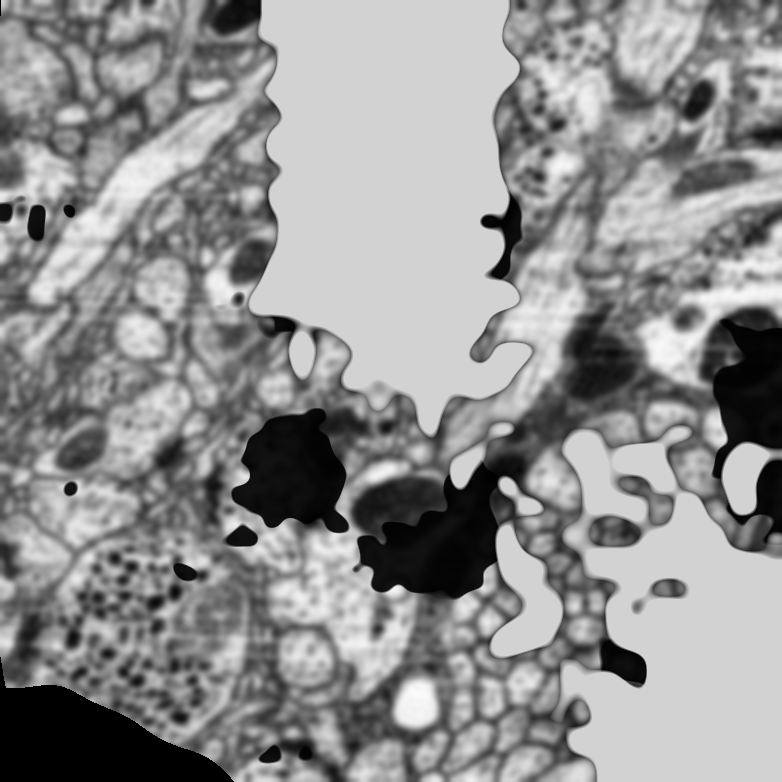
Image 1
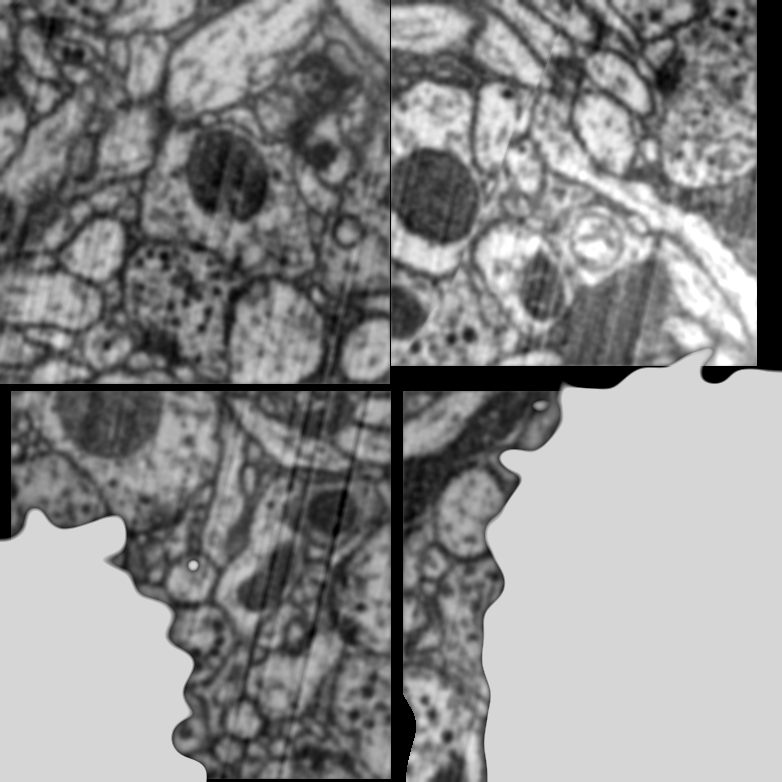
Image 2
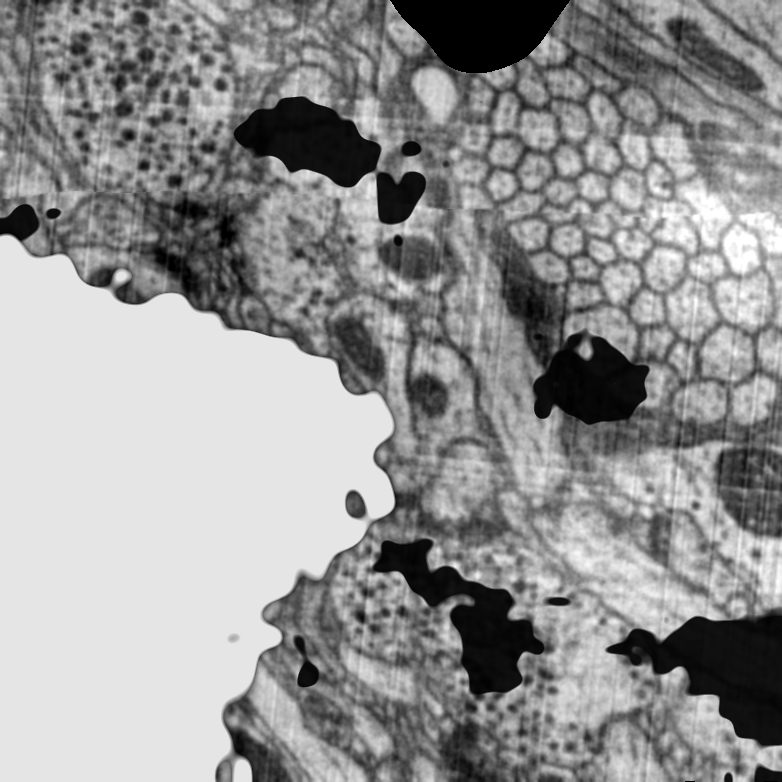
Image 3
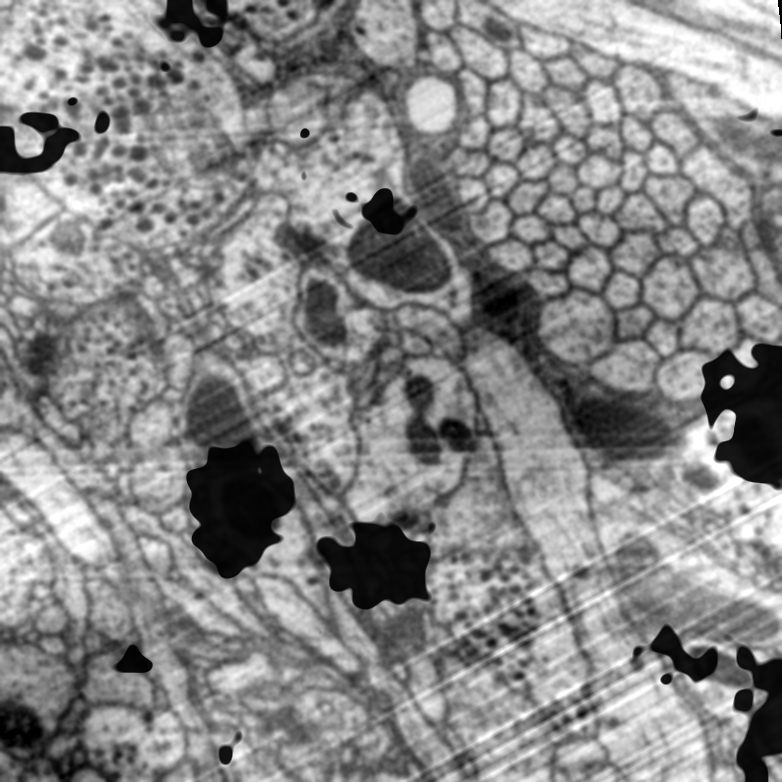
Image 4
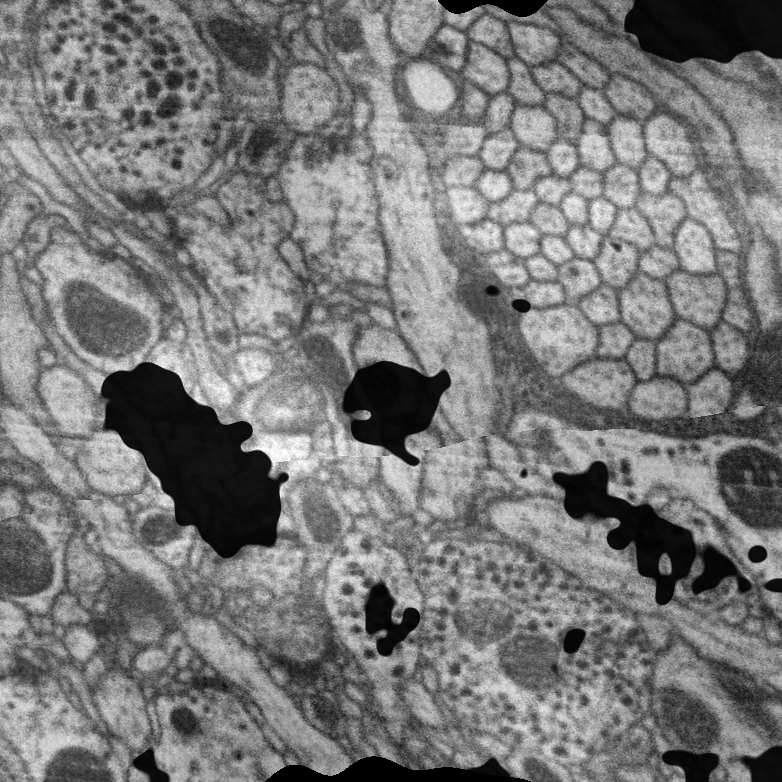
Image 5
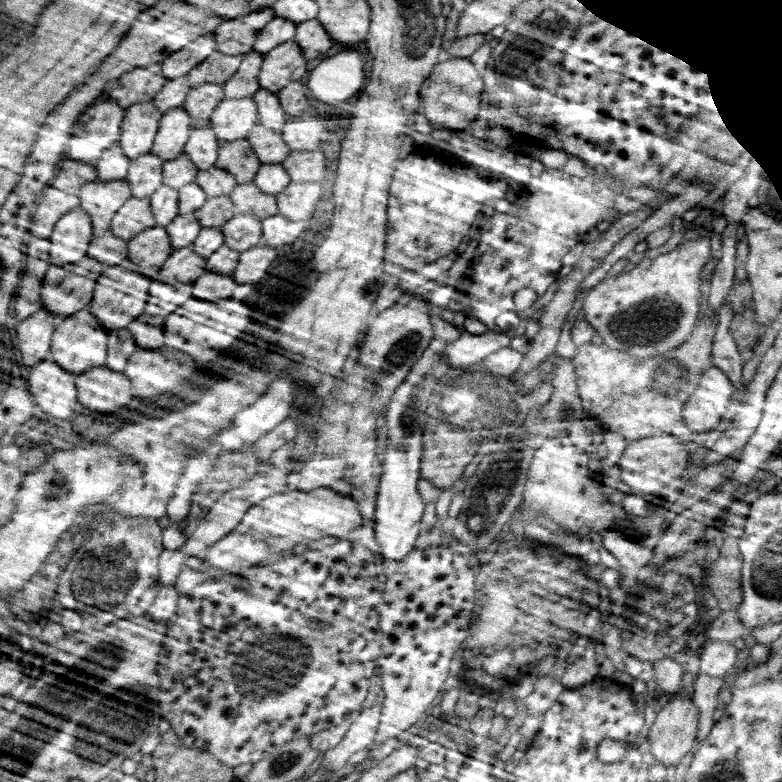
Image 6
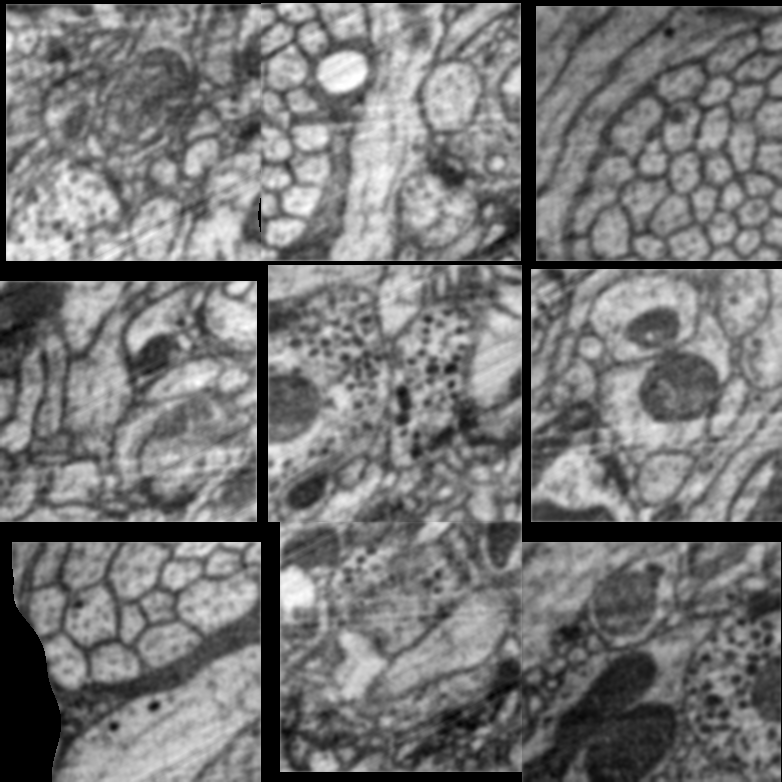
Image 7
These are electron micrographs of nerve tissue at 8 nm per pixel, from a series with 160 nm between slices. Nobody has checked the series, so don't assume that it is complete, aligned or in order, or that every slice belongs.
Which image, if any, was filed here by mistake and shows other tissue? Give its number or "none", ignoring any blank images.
2

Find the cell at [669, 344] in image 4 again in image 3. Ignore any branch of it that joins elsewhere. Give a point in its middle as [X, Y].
[683, 356]

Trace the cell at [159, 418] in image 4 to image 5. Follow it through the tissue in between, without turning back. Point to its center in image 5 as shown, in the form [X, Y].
[72, 405]

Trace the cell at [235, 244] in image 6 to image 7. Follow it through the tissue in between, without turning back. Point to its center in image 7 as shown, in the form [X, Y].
[779, 230]

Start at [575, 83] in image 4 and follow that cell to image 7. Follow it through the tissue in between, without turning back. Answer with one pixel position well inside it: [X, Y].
[759, 67]

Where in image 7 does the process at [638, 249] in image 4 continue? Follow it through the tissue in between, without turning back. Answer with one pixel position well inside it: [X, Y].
[689, 247]

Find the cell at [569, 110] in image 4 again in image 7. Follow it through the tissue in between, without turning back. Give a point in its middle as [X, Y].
[746, 96]

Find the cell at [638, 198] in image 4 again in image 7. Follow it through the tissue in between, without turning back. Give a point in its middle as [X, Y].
[674, 212]

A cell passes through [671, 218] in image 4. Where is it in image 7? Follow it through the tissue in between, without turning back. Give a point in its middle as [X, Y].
[638, 198]

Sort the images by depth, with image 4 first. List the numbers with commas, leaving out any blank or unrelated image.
4, 1, 3, 5, 6, 7

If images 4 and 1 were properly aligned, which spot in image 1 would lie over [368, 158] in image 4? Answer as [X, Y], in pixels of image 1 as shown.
[380, 608]

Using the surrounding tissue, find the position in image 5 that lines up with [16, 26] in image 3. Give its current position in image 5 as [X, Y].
[15, 29]

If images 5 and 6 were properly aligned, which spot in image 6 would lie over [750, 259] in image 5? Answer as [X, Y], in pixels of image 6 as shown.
[10, 256]

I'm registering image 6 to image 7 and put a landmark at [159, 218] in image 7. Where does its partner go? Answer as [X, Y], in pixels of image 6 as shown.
[675, 735]

